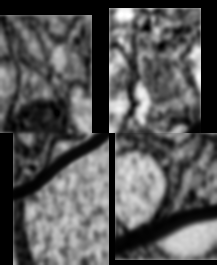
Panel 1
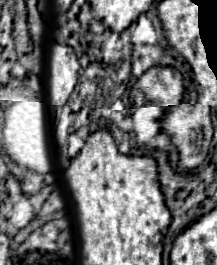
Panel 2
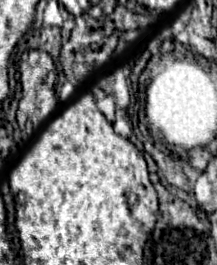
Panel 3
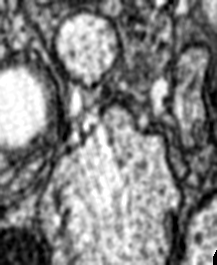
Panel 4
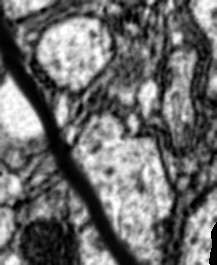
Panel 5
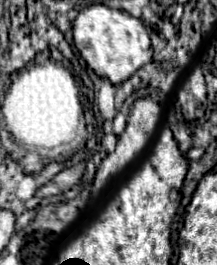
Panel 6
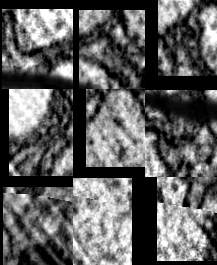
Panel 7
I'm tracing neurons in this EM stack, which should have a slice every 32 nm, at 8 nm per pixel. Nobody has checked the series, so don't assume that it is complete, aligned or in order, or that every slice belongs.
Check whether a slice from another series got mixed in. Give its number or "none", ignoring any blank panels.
none

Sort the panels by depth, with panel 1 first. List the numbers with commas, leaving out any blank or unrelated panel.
1, 2, 3, 4, 5, 6, 7

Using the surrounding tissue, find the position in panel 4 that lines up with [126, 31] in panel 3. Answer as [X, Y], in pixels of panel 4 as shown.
[109, 18]

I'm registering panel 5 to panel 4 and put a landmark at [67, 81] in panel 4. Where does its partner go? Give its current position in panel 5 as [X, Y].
[53, 91]

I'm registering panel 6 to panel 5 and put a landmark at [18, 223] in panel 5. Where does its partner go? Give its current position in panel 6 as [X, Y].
[17, 229]

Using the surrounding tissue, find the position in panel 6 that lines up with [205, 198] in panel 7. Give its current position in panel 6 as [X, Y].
[205, 178]

